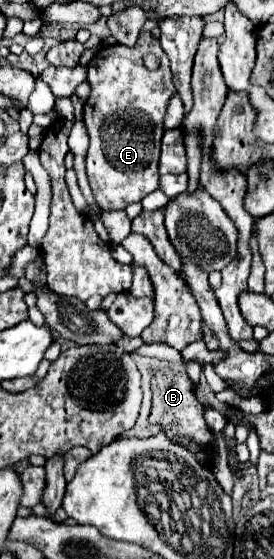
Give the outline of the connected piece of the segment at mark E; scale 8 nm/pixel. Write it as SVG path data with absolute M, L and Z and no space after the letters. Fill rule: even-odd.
M141 32L135 46L127 48L121 44L103 46L87 66L87 82L91 84L91 94L83 106L83 120L89 132L89 152L87 152L87 176L91 182L93 196L103 210L123 210L131 202L139 202L143 196L151 194L159 186L157 174L157 158L161 152L161 136L163 136L163 116L169 100L177 92L173 86L169 60L161 50L157 38L151 32ZM155 54L161 60L161 66L155 72L149 72L143 66L143 56Z

